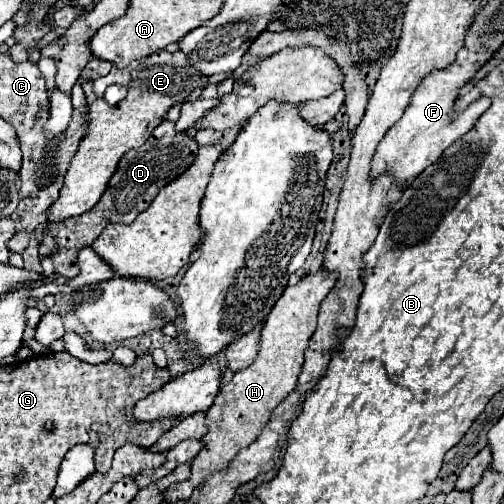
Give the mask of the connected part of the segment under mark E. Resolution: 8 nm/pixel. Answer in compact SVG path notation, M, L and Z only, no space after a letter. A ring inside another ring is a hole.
M158 51L138 61L134 77L128 85L128 95L116 107L110 107L104 99L96 99L98 105L90 105L88 113L88 133L82 137L76 155L70 159L70 169L64 175L64 185L58 199L48 209L50 221L60 223L68 217L76 217L92 209L106 191L120 157L128 149L140 147L150 137L152 129L160 125L166 111L172 105L182 103L184 97L192 89L202 87L204 81L206 77L192 69L188 57L182 51Z

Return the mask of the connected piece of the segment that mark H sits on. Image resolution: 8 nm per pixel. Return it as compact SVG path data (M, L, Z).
M318 271L312 277L302 279L298 285L286 287L280 299L276 301L262 327L256 361L250 367L236 371L232 381L228 385L222 385L212 407L206 411L208 433L200 439L202 449L192 459L189 480L194 485L202 485L208 475L224 471L240 449L252 445L264 429L264 425L270 421L280 401L284 401L284 397L288 397L294 391L298 375L302 371L304 351L316 329L318 307L330 293L334 283L334 273Z

